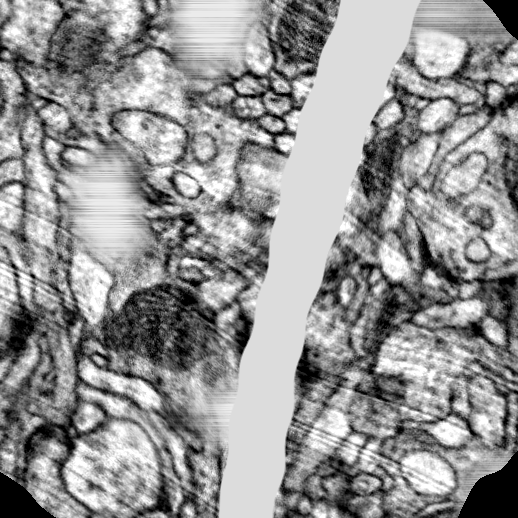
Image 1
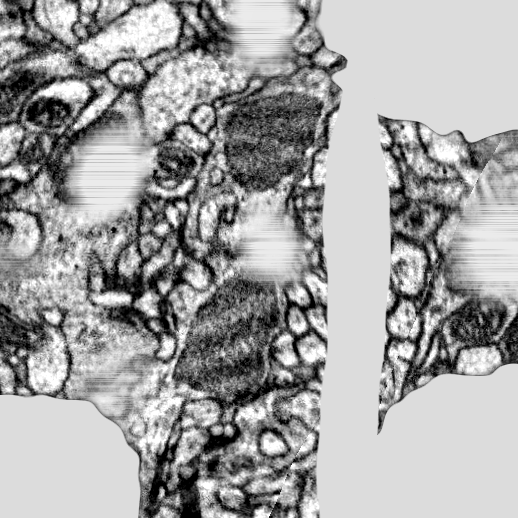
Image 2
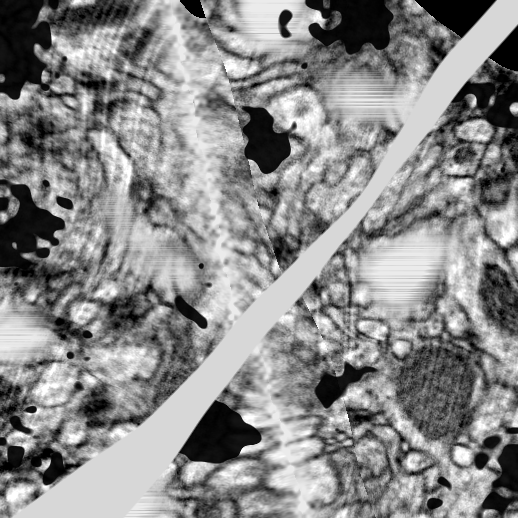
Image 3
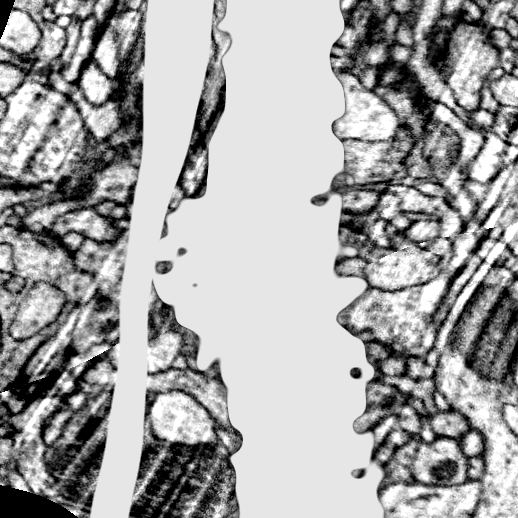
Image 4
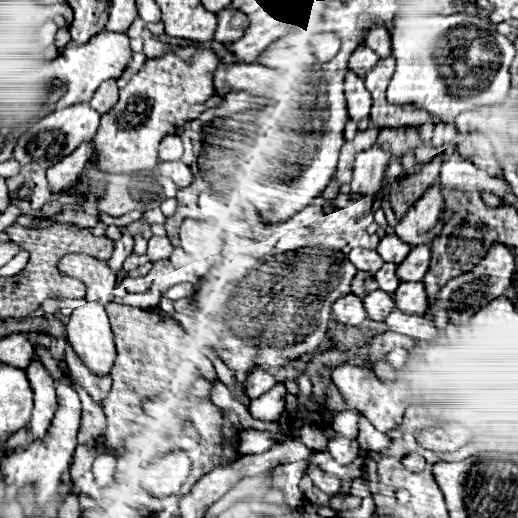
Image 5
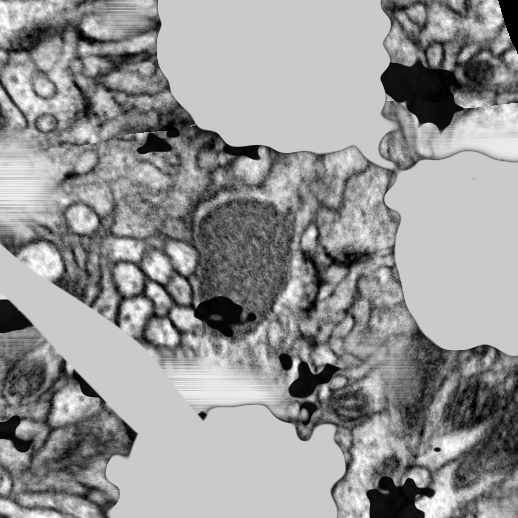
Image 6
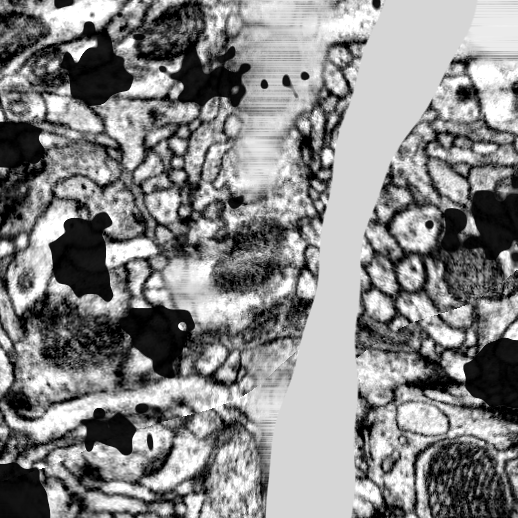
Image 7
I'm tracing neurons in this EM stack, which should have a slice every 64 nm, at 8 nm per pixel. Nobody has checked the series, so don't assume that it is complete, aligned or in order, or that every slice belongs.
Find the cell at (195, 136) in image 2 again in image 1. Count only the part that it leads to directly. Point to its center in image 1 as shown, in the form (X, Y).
(54, 116)

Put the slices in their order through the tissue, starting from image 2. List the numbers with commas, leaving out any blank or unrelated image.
2, 6, 5, 3, 7, 4, 1

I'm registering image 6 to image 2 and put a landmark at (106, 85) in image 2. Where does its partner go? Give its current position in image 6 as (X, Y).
(429, 463)

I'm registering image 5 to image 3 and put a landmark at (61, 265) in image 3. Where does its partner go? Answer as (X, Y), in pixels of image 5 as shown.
(315, 493)

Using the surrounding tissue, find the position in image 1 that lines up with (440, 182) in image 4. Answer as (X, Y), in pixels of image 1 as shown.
(51, 192)

